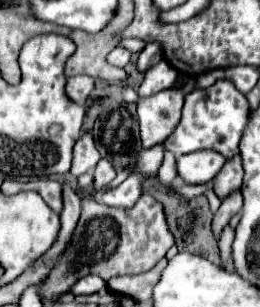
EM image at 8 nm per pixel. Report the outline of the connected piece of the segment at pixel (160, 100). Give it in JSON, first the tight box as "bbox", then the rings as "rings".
{"bbox":[138,84,192,148],"rings":[[[192,84],[180,90],[162,90],[150,98],[138,100],[138,120],[140,120],[140,140],[144,148],[160,144],[164,136],[176,130],[180,122],[180,110],[184,104],[184,94],[190,92]]]}

